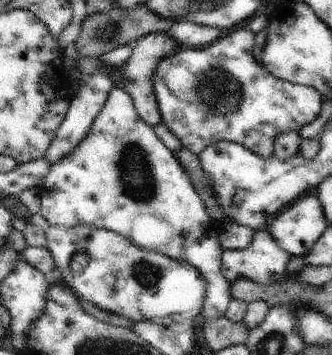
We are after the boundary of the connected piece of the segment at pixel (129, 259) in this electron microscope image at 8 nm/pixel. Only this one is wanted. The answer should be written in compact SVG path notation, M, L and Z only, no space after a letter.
M91 225L71 229L49 227L45 231L45 249L77 299L85 299L107 313L131 319L133 323L153 321L155 325L185 323L201 313L205 279L193 265L139 249L115 231Z

